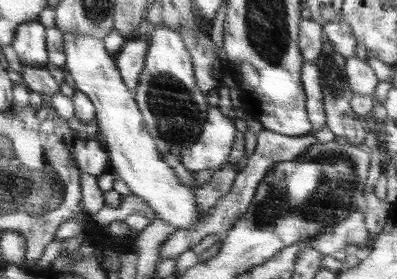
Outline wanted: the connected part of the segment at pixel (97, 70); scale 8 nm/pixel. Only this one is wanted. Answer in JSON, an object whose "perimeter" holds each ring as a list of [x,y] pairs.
{"perimeter":[[[63,33],[63,39],[66,69],[76,83],[75,91],[88,95],[95,105],[95,120],[104,136],[116,176],[127,183],[132,194],[142,198],[154,210],[156,218],[178,230],[196,225],[201,220],[201,213],[196,203],[195,187],[185,186],[174,168],[162,159],[156,143],[146,130],[143,115],[133,98],[134,93],[122,82],[118,62],[106,50],[104,41],[70,33]]]}

